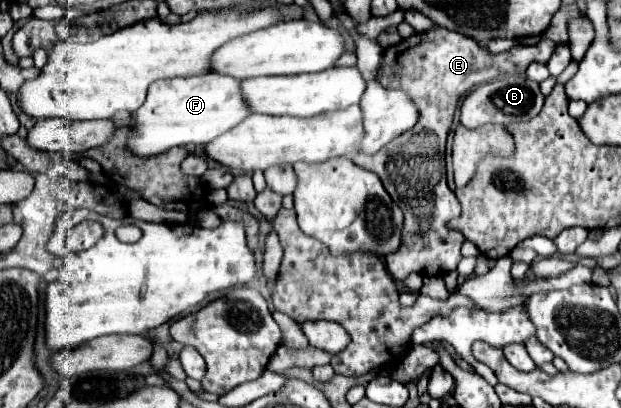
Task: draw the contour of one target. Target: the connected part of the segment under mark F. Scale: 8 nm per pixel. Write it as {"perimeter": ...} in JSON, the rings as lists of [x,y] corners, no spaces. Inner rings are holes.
{"perimeter":[[[219,73],[155,81],[147,91],[145,103],[131,115],[129,151],[139,157],[151,157],[171,147],[193,147],[213,141],[213,137],[233,129],[233,125],[239,125],[249,115],[239,87],[241,81]]]}

